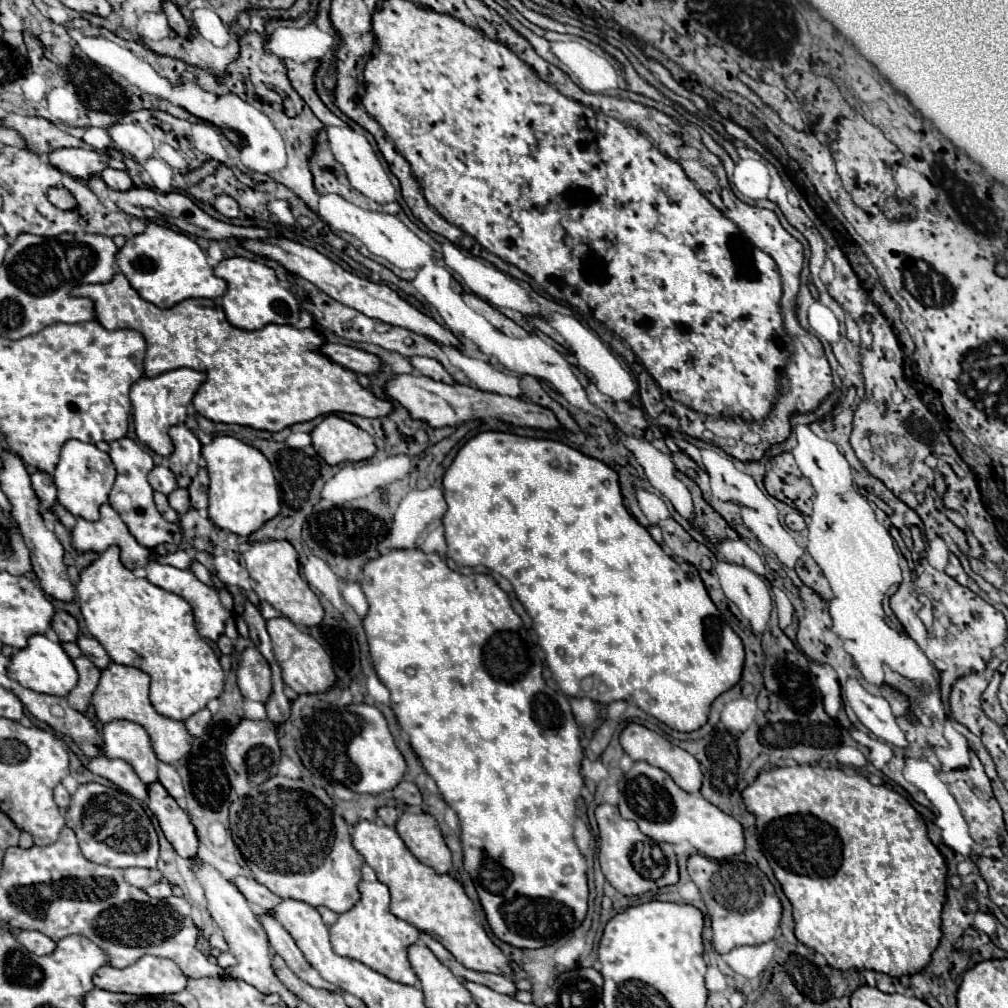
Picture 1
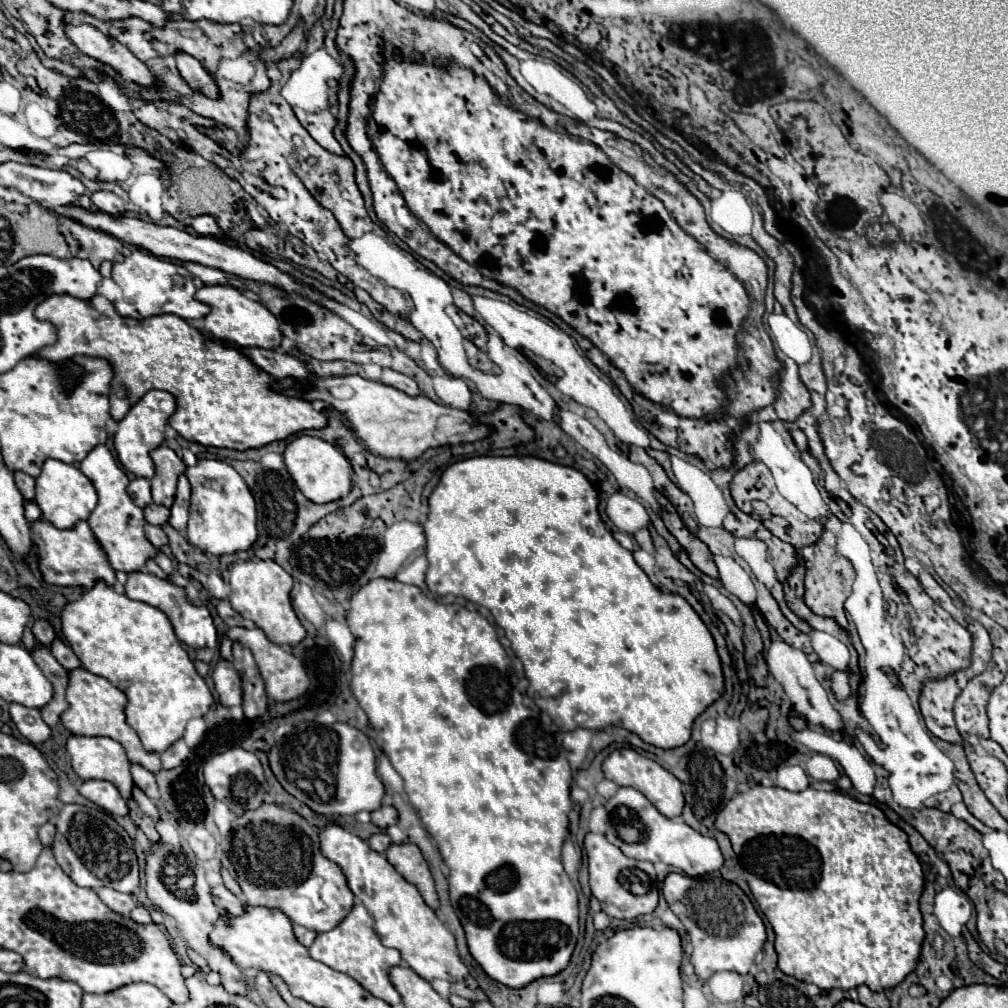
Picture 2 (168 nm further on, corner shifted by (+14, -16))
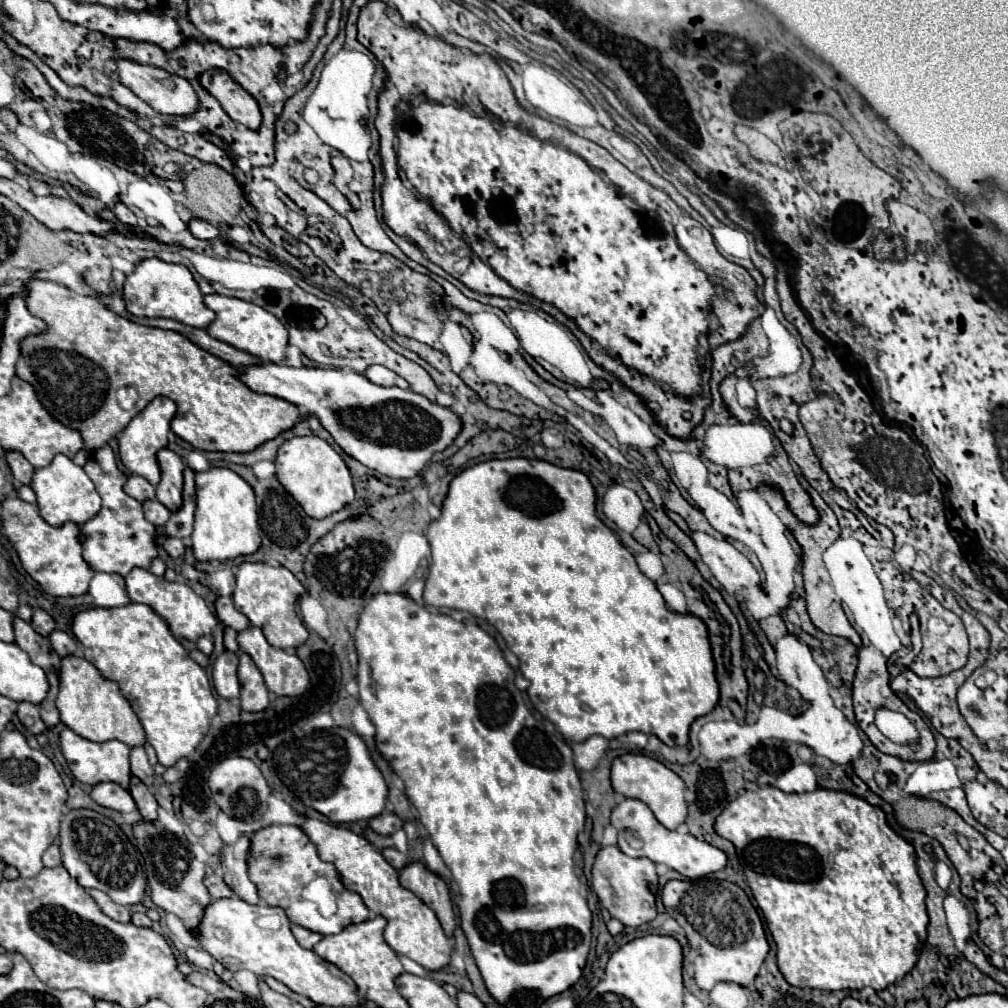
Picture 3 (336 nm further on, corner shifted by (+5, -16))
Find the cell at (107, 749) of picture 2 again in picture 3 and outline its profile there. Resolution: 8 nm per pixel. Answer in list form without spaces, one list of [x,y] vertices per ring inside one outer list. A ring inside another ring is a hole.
[[[65,728],[61,732],[61,752],[67,758],[67,766],[71,768],[73,776],[83,782],[83,784],[99,784],[99,782],[117,782],[125,790],[129,790],[129,780],[131,780],[131,768],[129,768],[129,752],[131,748],[119,740],[109,740],[109,742],[91,742],[87,738],[81,738],[73,730]]]

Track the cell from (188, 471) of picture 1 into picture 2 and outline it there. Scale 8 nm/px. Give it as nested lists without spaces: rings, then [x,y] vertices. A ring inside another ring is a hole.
[[[164,444],[158,446],[158,448],[154,448],[150,452],[150,458],[154,460],[154,466],[156,466],[156,474],[150,480],[150,484],[152,484],[152,500],[156,504],[162,504],[162,506],[170,508],[172,502],[174,502],[178,476],[186,470],[186,466],[176,456],[176,452],[170,450]]]

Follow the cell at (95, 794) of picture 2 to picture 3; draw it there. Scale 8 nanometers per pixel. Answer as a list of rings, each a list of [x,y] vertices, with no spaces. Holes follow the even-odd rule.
[[[101,782],[101,784],[93,786],[91,798],[99,806],[113,808],[117,812],[133,812],[137,808],[133,796],[127,790],[123,790],[119,784],[113,784],[113,782]]]

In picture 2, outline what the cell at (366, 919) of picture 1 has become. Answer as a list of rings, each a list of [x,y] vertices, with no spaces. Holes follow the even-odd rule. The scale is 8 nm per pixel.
[[[356,904],[352,908],[352,912],[334,930],[318,934],[316,940],[312,942],[312,946],[308,948],[308,952],[314,960],[324,962],[326,966],[330,966],[334,970],[352,976],[362,988],[366,988],[372,996],[384,1000],[386,1004],[390,1004],[390,1006],[400,1004],[402,998],[388,978],[388,970],[402,962],[400,952],[394,948],[386,948],[380,942],[380,936],[374,932],[374,920],[362,904]]]

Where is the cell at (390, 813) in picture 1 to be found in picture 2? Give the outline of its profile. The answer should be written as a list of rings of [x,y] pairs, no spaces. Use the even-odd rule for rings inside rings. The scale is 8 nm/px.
[[[374,834],[368,842],[370,842],[370,848],[376,850],[376,852],[380,852],[380,854],[386,854],[386,850],[388,850],[388,846],[390,846],[388,834]]]

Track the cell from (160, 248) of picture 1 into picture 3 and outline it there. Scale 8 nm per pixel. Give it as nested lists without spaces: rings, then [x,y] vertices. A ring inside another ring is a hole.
[[[145,258],[135,266],[133,274],[125,280],[123,300],[127,310],[137,318],[173,318],[193,328],[207,328],[215,318],[215,312],[205,306],[203,294],[189,268],[167,264],[159,258]]]

